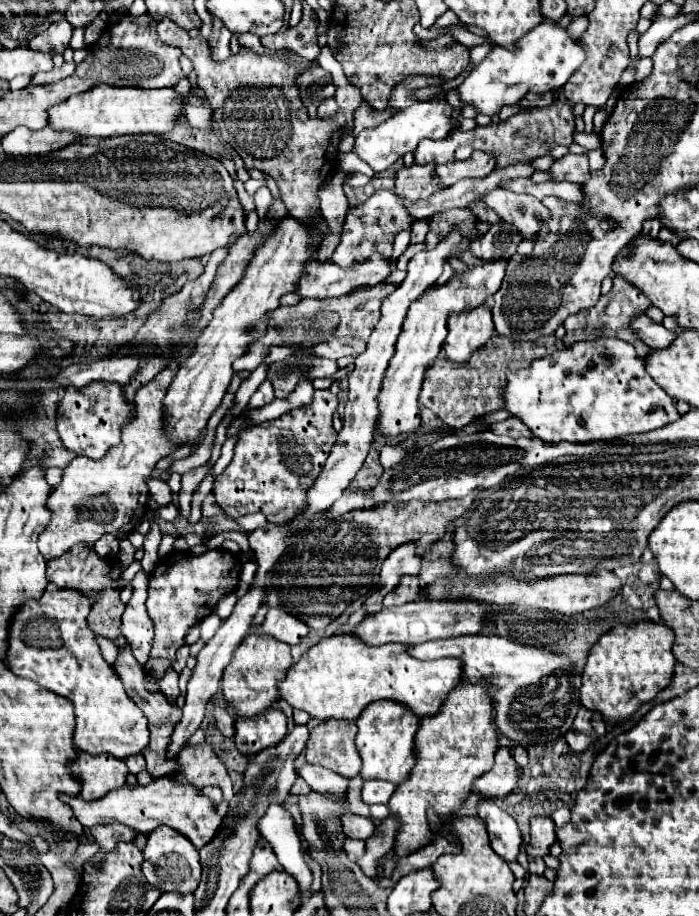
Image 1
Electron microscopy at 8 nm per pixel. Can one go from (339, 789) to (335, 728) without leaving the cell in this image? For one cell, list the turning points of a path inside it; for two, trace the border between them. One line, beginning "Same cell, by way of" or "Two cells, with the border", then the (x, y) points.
Two cells, with the border (307, 762), (321, 765), (326, 769), (330, 769), (330, 771), (334, 771), (334, 773), (338, 773), (338, 775), (349, 778)

